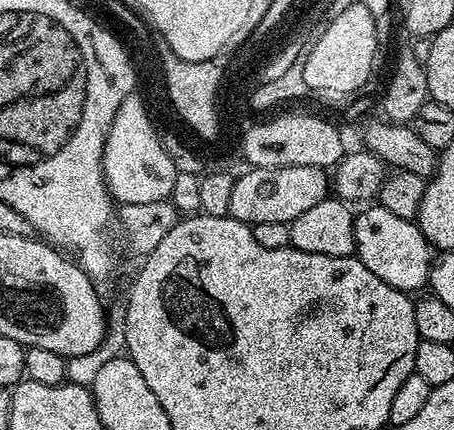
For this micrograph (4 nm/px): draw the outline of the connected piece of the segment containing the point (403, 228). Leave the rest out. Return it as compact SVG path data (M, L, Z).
M378 203L368 206L369 209L355 214L354 256L362 263L366 263L366 267L370 267L370 271L374 271L374 275L378 275L382 283L390 283L390 287L405 291L420 288L423 290L428 283L434 249L422 235L419 224L415 220L401 219L400 216L386 211L386 207Z

